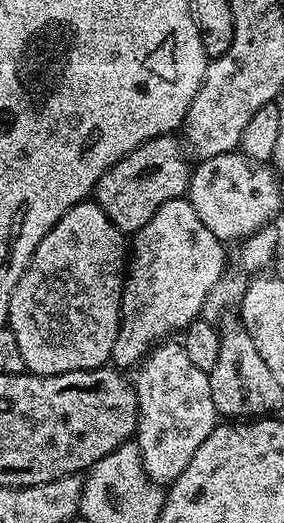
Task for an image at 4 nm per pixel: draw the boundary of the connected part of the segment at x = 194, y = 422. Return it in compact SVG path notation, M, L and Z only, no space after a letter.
M179 342L161 345L139 370L133 376L139 403L135 443L148 479L158 484L170 484L185 470L198 447L217 427L219 415L211 397L211 377L205 370L193 366Z

